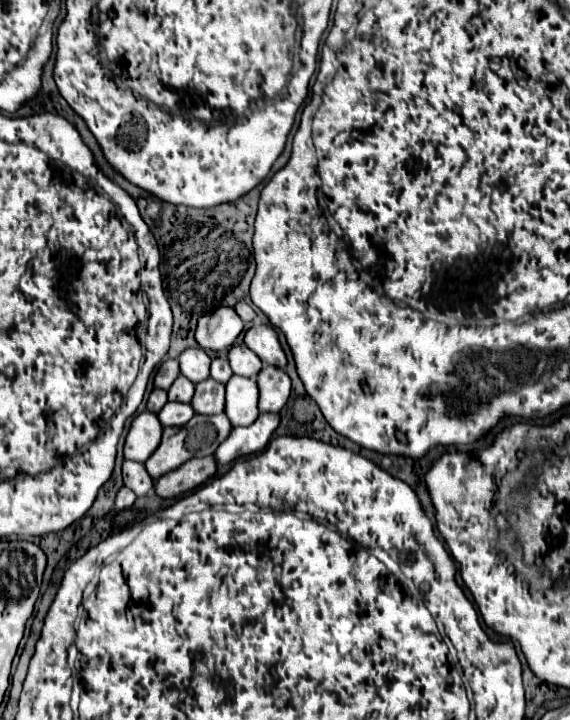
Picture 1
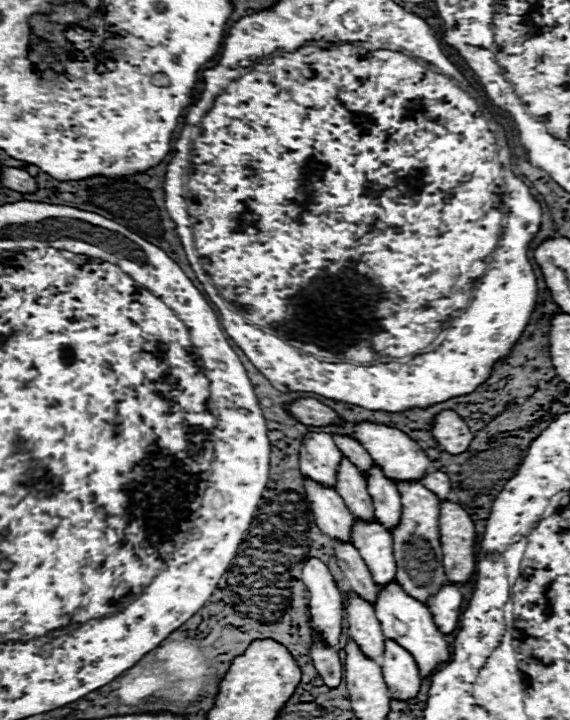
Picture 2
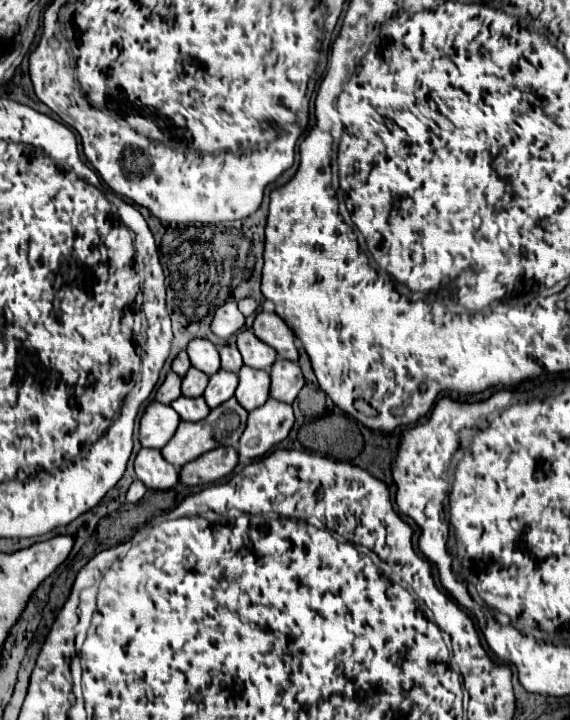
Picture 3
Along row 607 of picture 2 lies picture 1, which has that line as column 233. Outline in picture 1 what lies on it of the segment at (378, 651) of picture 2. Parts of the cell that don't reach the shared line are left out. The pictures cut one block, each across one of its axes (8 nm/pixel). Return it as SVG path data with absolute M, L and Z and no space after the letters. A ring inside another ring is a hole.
M246 344L232 346L228 352L228 360L230 360L232 372L238 376L256 378L258 372L262 370L262 360Z

